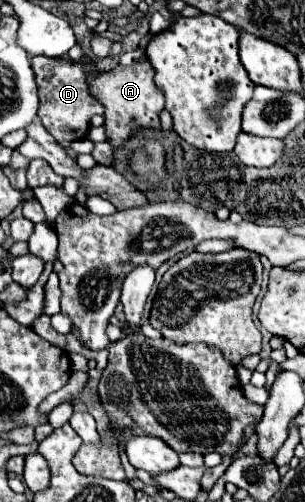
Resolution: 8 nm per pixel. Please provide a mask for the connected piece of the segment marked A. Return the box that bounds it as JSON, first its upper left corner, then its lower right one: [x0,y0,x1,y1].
[89,56,165,146]

